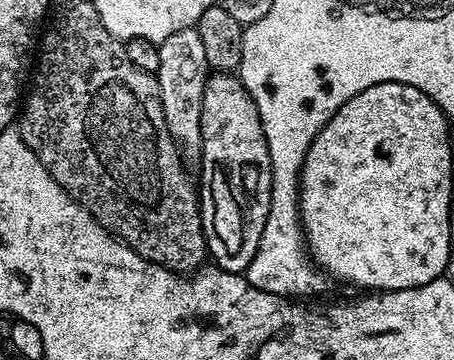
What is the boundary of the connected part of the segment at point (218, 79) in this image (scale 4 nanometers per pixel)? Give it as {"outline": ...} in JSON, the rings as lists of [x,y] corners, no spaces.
{"outline":[[[215,72],[207,79],[205,104],[201,108],[201,140],[201,167],[207,173],[207,190],[211,193],[211,206],[215,209],[211,218],[209,214],[207,252],[210,261],[219,269],[231,274],[243,274],[257,252],[257,244],[261,244],[261,232],[265,232],[265,220],[271,207],[271,165],[269,144],[265,144],[265,132],[261,128],[257,104],[253,104],[249,92],[244,90],[243,83],[234,73]]]}

